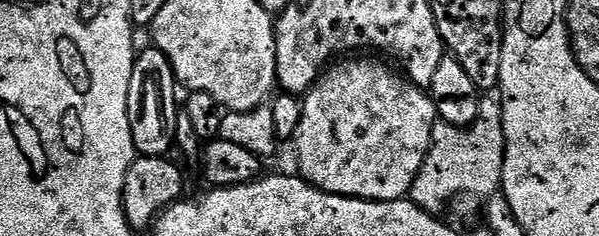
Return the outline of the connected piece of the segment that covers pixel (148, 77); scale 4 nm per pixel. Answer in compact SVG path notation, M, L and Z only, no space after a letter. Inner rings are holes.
M156 47L142 48L138 52L133 70L131 71L131 91L127 95L127 111L131 119L131 135L135 139L135 147L138 154L146 157L164 157L174 148L176 139L176 117L179 112L179 101L177 105L177 89L179 82L173 73L173 64Z

